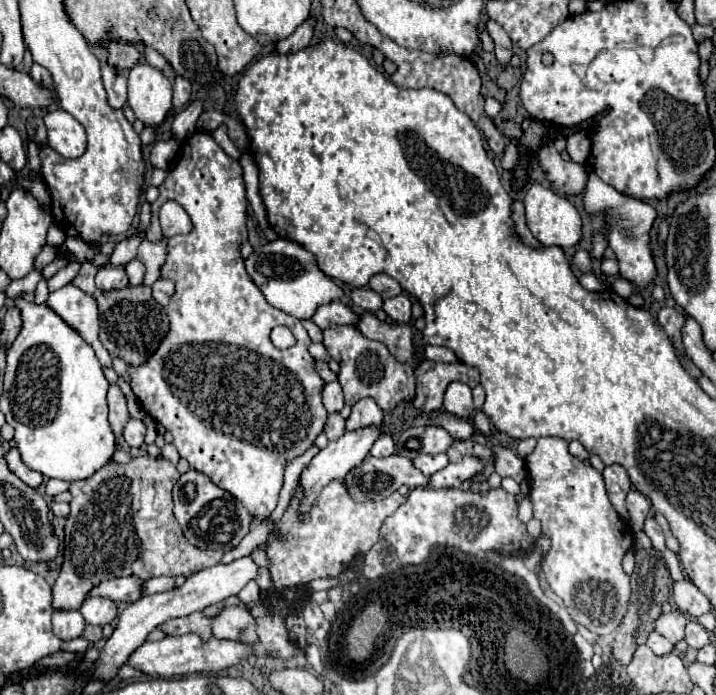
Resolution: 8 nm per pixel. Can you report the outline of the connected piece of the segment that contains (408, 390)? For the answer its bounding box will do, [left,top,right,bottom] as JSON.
[324,325,414,411]

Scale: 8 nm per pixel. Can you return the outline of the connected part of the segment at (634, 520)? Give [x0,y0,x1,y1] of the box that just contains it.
[626,489,648,531]

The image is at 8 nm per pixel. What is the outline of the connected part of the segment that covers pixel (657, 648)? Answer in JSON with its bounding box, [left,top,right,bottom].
[646,631,674,655]

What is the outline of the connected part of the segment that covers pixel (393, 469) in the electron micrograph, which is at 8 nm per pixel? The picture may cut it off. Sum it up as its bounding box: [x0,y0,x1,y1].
[344,455,428,501]

